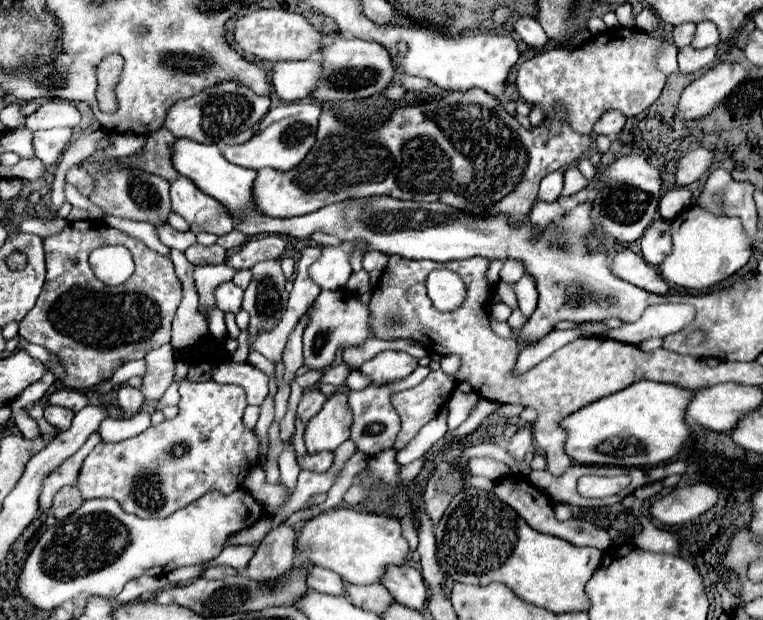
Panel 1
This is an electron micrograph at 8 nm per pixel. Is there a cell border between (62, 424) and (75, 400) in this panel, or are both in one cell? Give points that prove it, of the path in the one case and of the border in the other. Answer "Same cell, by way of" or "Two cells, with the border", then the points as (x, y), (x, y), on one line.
Two cells, with the border (49, 405), (62, 406), (63, 408), (68, 408), (69, 410), (72, 410), (74, 413)

